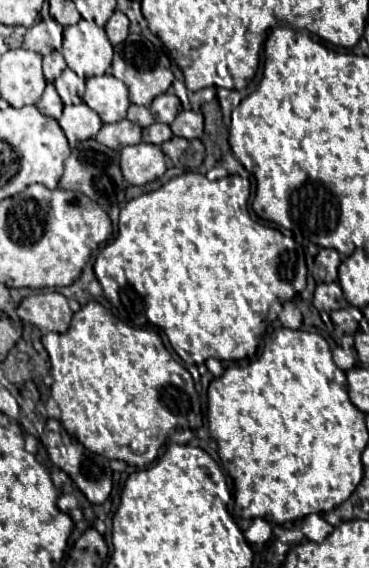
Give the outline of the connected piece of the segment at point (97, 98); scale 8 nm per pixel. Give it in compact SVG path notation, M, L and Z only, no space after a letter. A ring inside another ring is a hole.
M113 75L87 79L87 91L83 95L83 101L101 117L103 123L117 123L127 117L127 87Z

